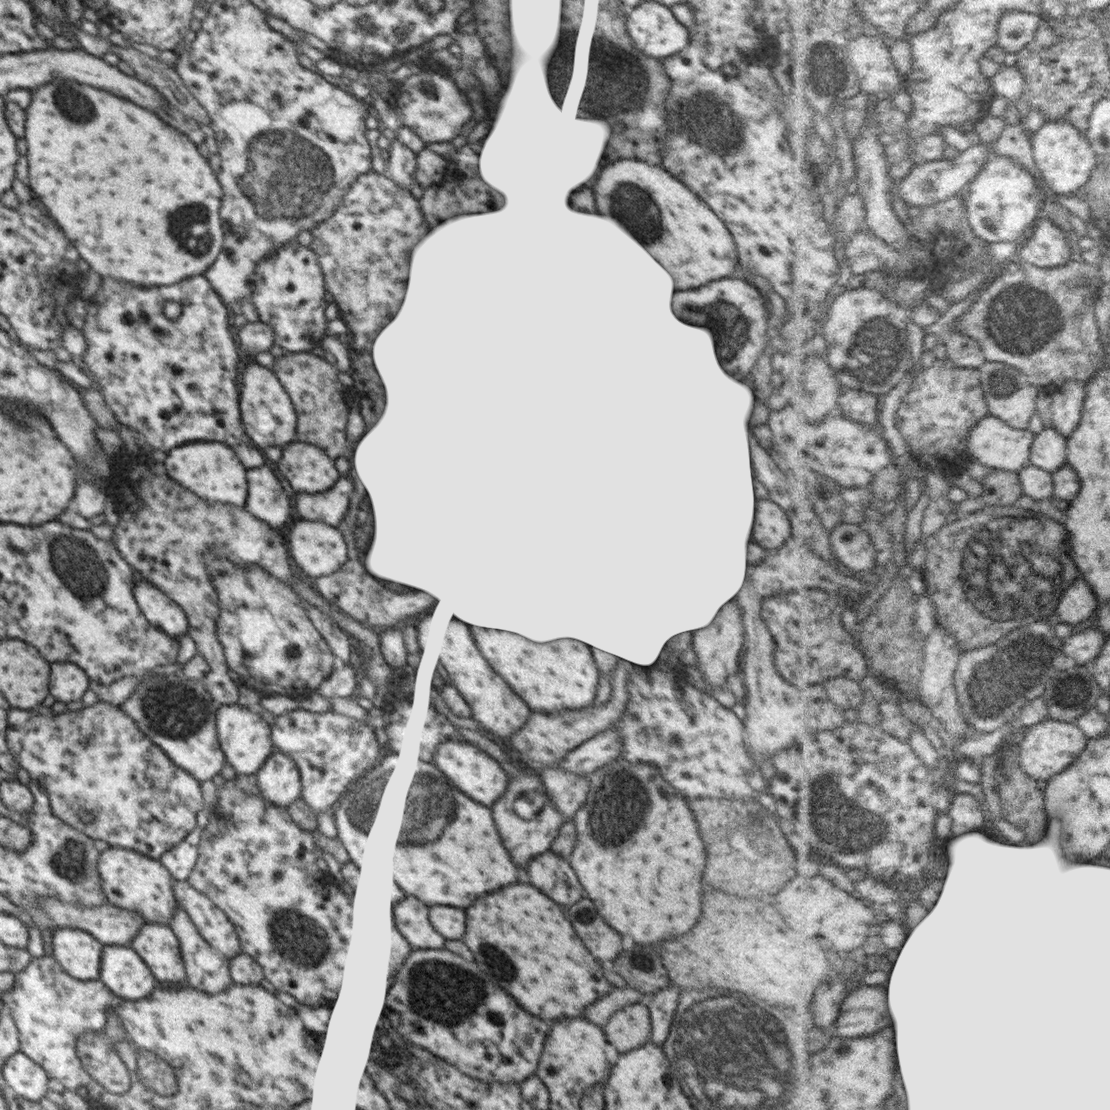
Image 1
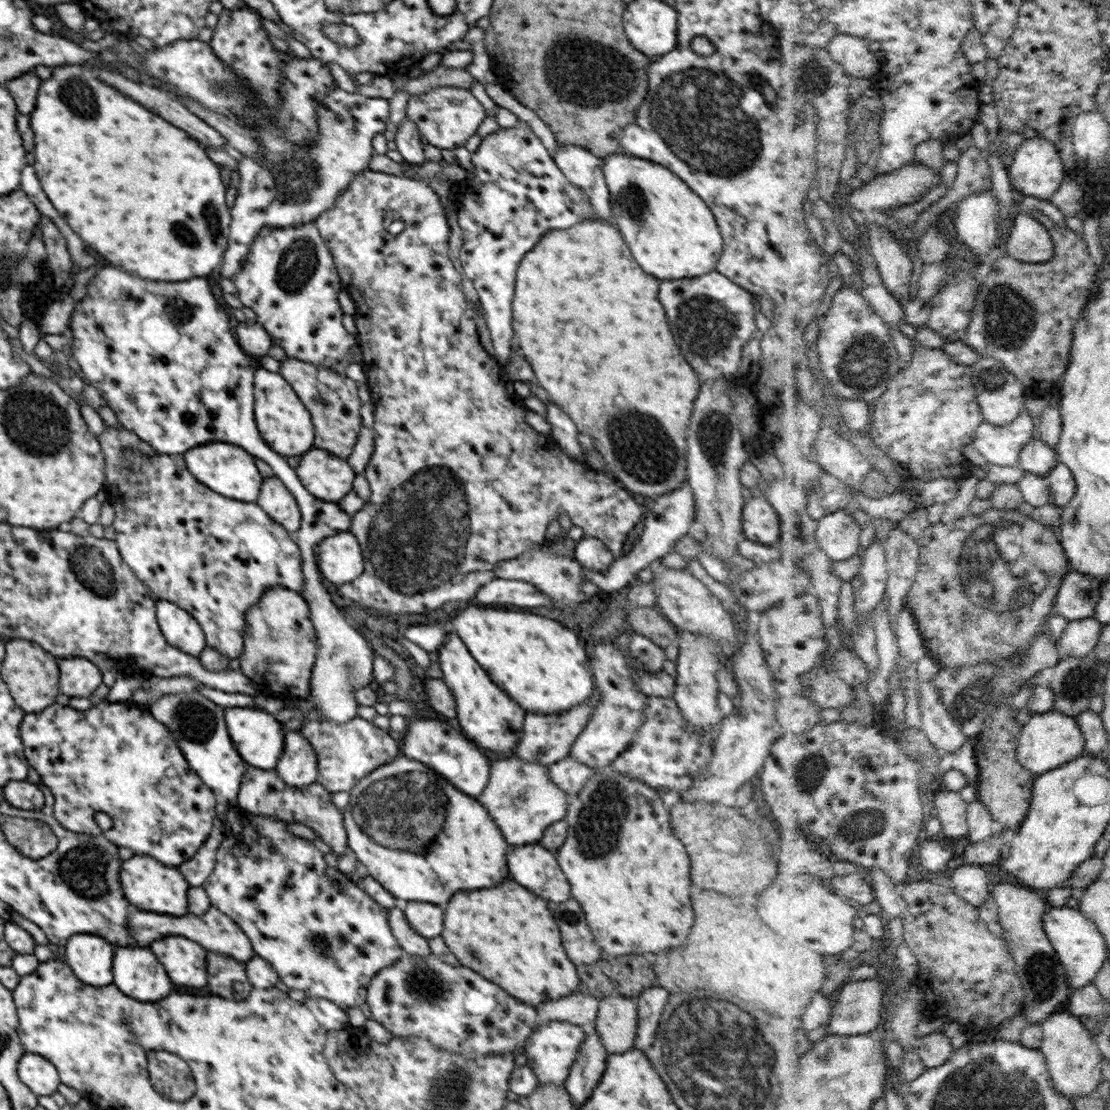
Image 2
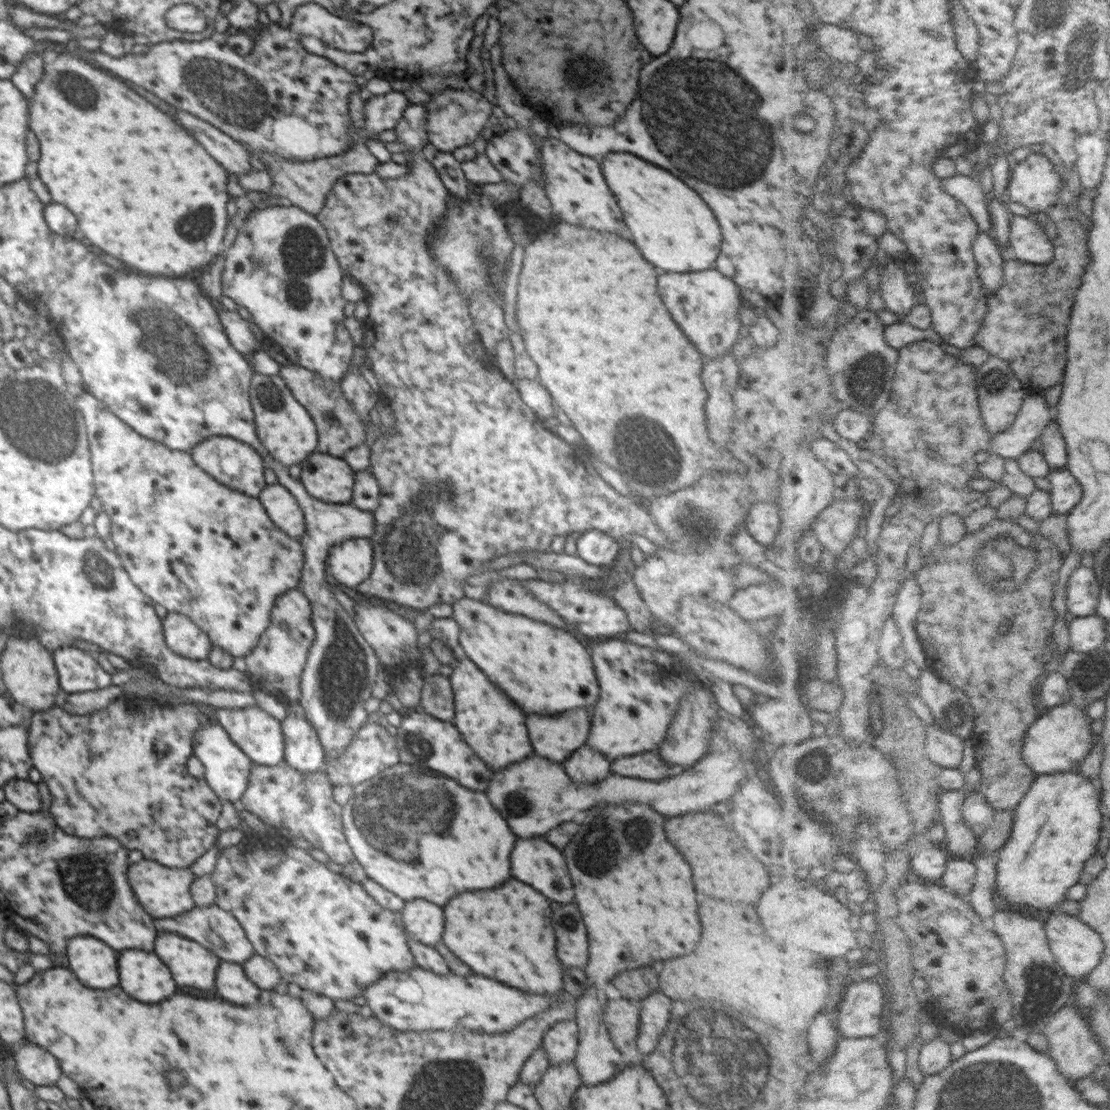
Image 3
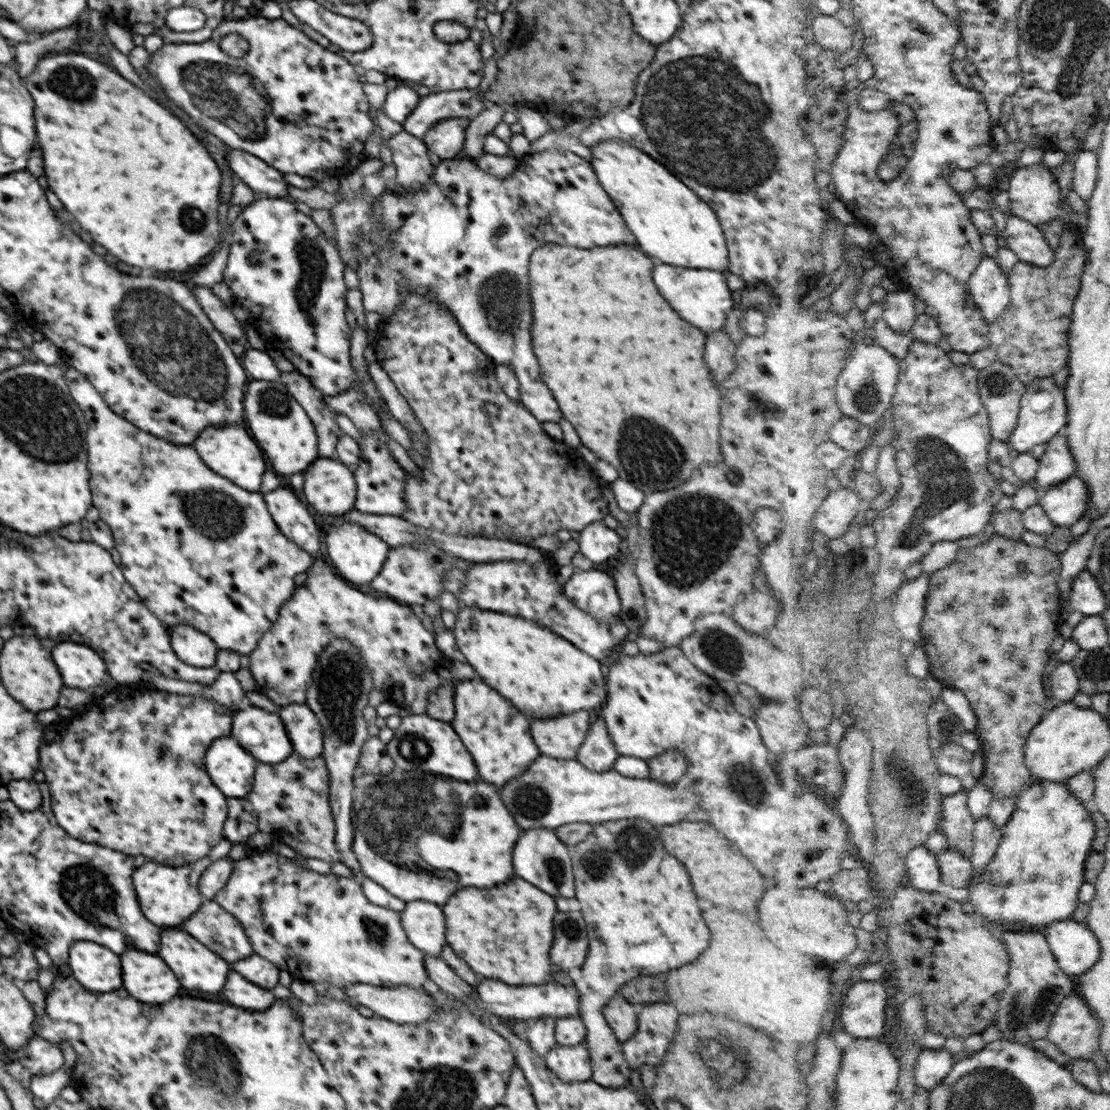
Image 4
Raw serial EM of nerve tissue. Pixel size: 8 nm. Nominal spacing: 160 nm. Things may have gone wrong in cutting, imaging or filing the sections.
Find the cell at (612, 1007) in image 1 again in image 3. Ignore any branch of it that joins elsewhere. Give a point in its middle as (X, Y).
(430, 1097)

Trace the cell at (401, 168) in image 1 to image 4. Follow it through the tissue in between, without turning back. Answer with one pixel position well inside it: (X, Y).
(446, 104)

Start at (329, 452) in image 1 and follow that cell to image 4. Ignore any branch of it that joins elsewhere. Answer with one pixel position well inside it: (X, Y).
(323, 418)

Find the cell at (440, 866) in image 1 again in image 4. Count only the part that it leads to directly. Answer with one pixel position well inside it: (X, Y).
(462, 824)

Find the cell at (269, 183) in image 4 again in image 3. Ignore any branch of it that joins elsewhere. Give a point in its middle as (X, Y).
(227, 152)

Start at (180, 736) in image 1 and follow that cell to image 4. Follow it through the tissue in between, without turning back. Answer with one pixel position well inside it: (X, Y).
(232, 768)

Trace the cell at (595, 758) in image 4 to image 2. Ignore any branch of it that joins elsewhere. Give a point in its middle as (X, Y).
(570, 775)

